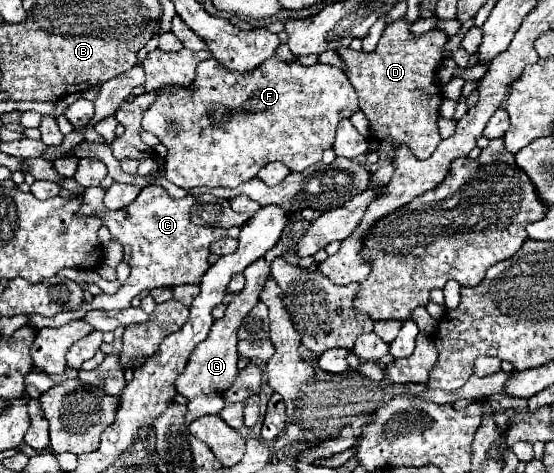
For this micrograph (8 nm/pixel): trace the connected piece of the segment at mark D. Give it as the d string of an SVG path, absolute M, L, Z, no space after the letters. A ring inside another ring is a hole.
M397 20L389 24L375 48L375 52L355 52L351 48L339 48L337 52L349 66L347 78L355 92L361 94L359 106L369 120L371 138L379 142L377 154L381 158L395 156L395 144L407 144L417 158L429 158L441 142L437 130L441 88L435 82L437 68L443 60L443 44L447 36L439 30L415 36L409 32L409 22ZM437 98L437 102L433 102Z

